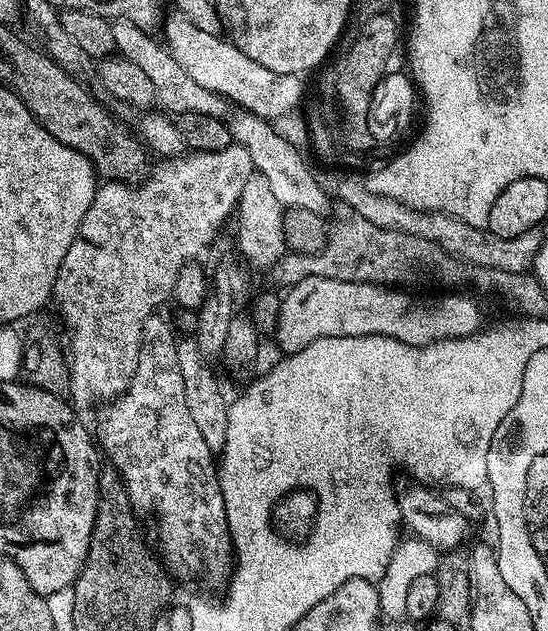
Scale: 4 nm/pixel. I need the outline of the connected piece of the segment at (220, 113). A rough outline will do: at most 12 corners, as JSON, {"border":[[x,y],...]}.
{"border":[[125,17],[111,22],[115,50],[153,84],[172,116],[226,119],[227,99],[189,72]]}

